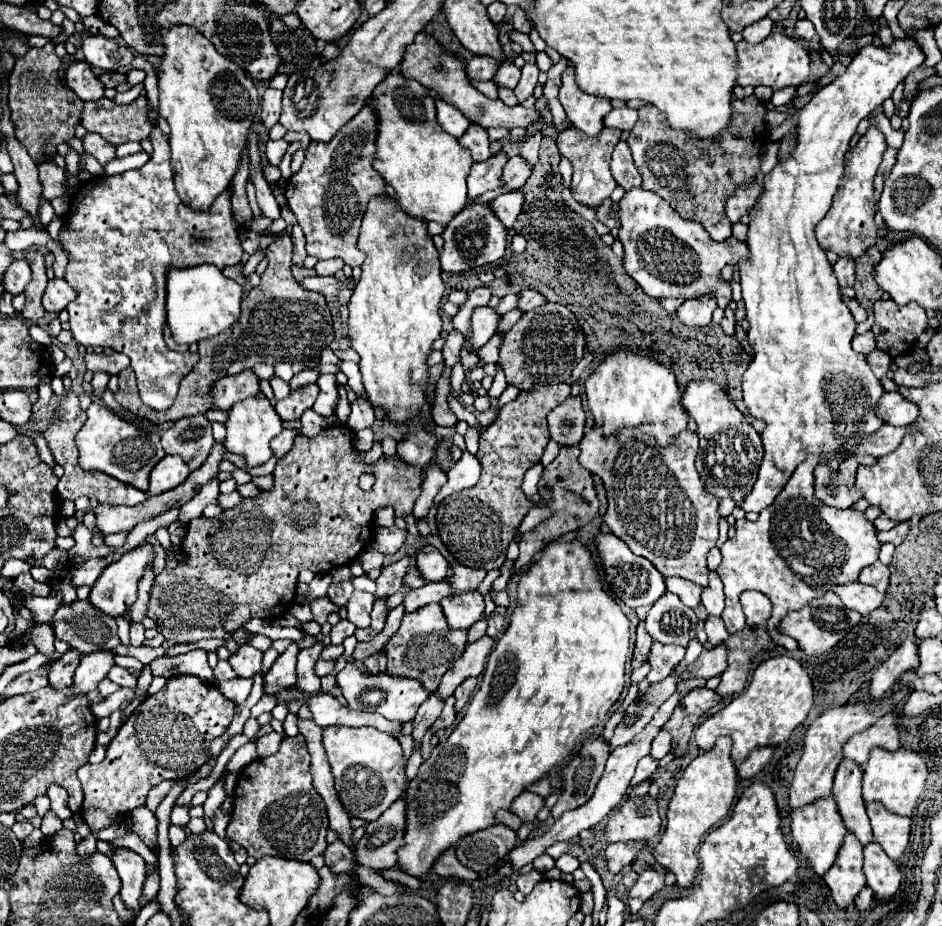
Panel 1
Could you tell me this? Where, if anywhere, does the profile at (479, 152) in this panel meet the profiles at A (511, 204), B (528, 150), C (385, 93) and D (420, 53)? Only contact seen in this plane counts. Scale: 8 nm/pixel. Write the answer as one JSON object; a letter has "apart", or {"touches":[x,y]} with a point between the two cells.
{"A":"apart","B":"apart","C":{"touches":[466,148]},"D":{"touches":[479,125]}}

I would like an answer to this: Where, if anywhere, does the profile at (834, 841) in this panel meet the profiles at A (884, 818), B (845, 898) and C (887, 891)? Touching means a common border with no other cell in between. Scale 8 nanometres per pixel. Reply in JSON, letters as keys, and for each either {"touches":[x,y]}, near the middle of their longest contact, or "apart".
{"A":"apart","B":{"touches":[836,856]},"C":"apart"}

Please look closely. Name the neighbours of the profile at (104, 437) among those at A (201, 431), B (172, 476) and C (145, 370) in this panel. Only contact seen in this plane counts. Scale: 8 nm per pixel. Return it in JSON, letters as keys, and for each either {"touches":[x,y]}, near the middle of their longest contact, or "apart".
{"A":{"touches":[161,444]},"B":{"touches":[151,471]},"C":"apart"}

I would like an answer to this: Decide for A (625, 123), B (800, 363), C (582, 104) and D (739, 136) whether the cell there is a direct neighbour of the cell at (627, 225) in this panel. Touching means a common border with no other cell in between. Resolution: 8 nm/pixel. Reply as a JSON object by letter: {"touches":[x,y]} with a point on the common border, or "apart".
{"A":"apart","B":{"touches":[747,255]},"C":"apart","D":{"touches":[683,217]}}

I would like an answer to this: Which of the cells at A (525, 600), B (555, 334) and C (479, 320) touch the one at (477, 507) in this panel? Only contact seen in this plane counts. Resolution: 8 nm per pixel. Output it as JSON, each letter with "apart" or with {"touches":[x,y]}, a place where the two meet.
{"A":"apart","B":{"touches":[543,385]},"C":"apart"}

